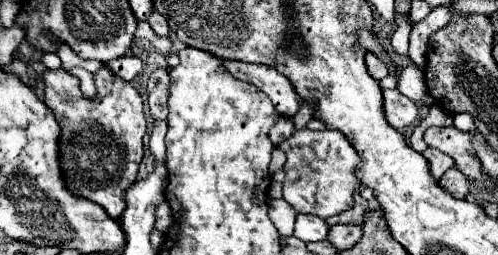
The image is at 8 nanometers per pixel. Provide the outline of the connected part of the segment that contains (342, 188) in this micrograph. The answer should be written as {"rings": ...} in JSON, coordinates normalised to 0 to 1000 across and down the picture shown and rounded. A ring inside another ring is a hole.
{"rings":[[[606,502],[590,518],[578,549],[554,573],[574,604],[574,706],[570,706],[570,776],[598,824],[614,839],[635,839],[663,855],[687,839],[711,800],[715,745],[727,745],[731,722],[715,690],[715,651],[723,612],[703,549],[683,510],[618,510]]]}

